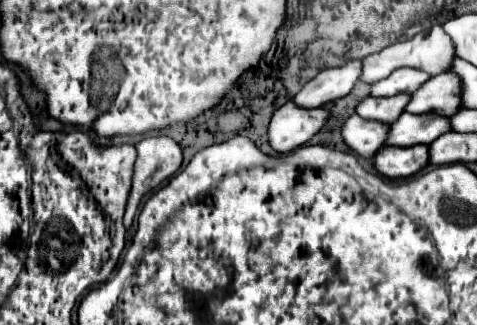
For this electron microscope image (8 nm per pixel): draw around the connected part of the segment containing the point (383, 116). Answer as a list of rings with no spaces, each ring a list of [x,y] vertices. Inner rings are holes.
[[[396,94],[396,96],[390,96],[390,98],[368,96],[366,100],[362,100],[358,104],[356,114],[360,114],[366,120],[380,120],[384,124],[392,124],[404,112],[408,98],[410,98],[410,94]]]

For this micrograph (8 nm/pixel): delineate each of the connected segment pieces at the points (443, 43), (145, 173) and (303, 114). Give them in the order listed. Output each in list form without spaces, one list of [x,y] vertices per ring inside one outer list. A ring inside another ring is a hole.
[[[434,24],[432,30],[426,30],[426,32],[416,34],[412,40],[392,44],[388,48],[384,48],[382,52],[376,52],[376,54],[366,56],[364,58],[364,70],[362,70],[360,80],[374,84],[374,82],[378,82],[382,78],[388,78],[396,68],[402,68],[402,66],[412,66],[412,68],[418,68],[418,70],[428,72],[430,76],[436,76],[436,74],[448,72],[448,66],[452,66],[452,58],[456,58],[452,40],[444,34],[444,30],[442,30],[440,24]]]
[[[148,136],[136,144],[138,160],[134,166],[134,182],[126,204],[124,226],[130,228],[144,194],[172,178],[182,166],[182,150],[168,136]]]
[[[292,102],[278,108],[270,122],[270,146],[278,152],[292,152],[294,148],[306,144],[314,134],[318,134],[328,122],[330,112],[326,108],[300,108]]]

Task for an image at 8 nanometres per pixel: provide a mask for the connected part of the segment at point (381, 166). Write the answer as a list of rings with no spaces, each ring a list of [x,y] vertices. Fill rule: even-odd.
[[[386,146],[372,160],[384,176],[406,178],[428,166],[428,146],[408,146],[408,150]]]

